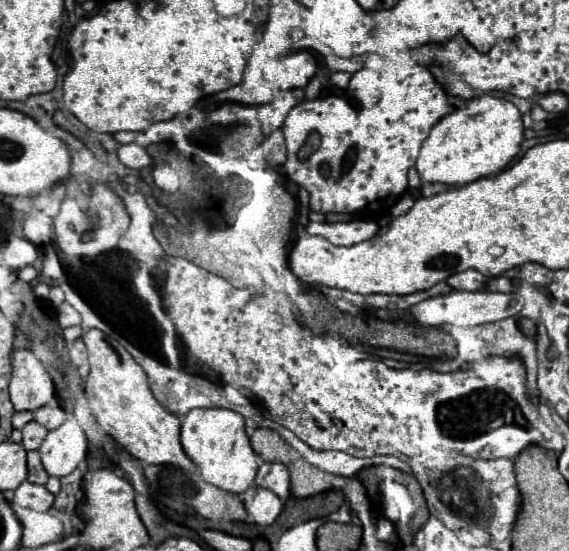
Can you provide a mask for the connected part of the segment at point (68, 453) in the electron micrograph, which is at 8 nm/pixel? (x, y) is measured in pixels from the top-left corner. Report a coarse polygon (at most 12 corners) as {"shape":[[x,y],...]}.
{"shape":[[66,421],[40,445],[48,475],[64,477],[84,461],[88,441]]}

